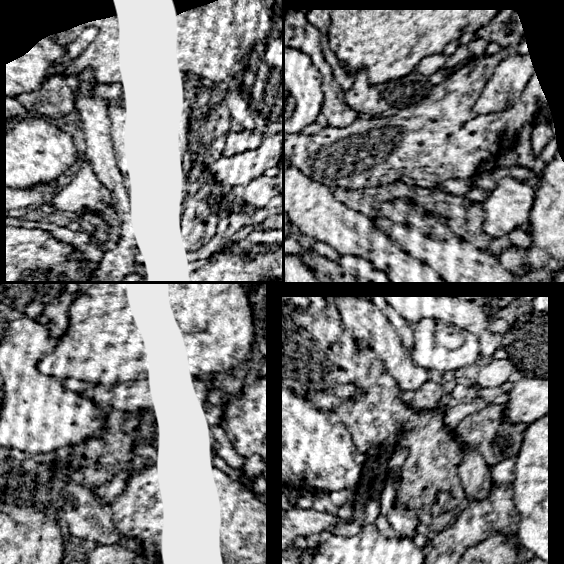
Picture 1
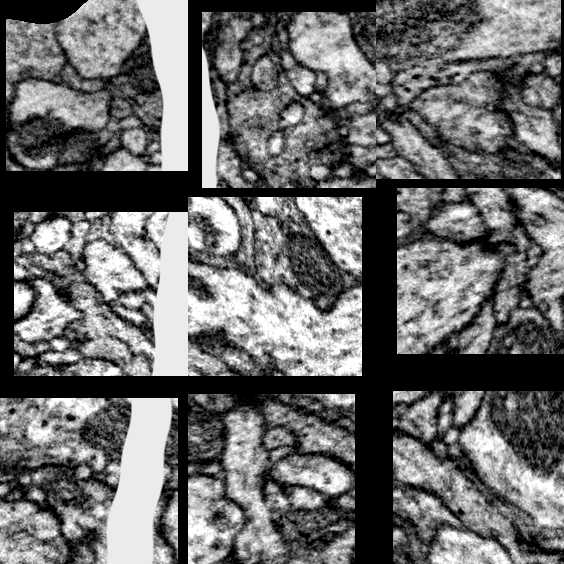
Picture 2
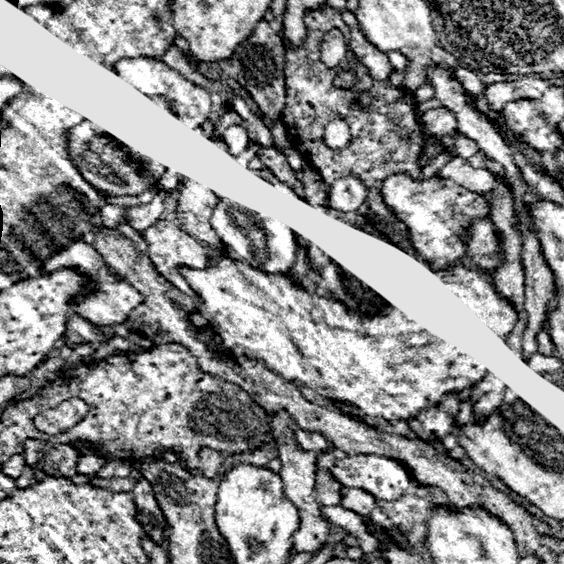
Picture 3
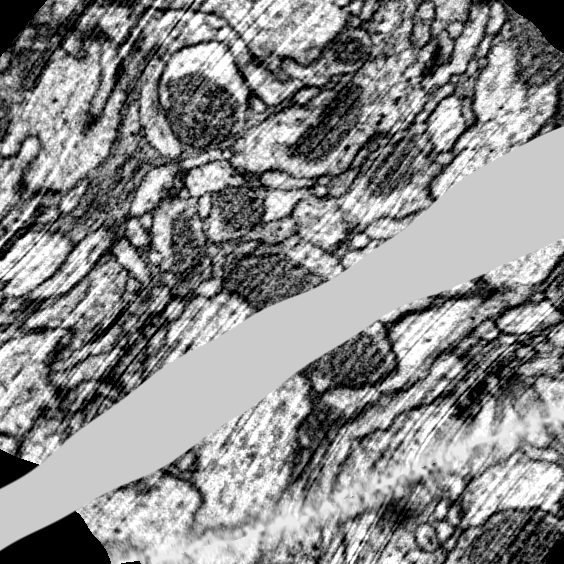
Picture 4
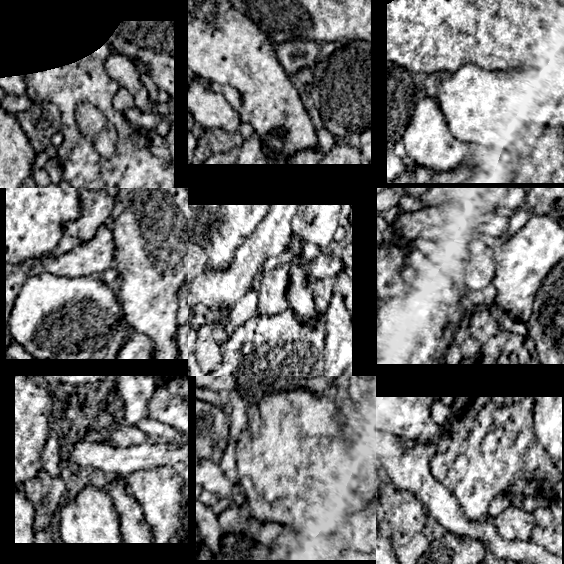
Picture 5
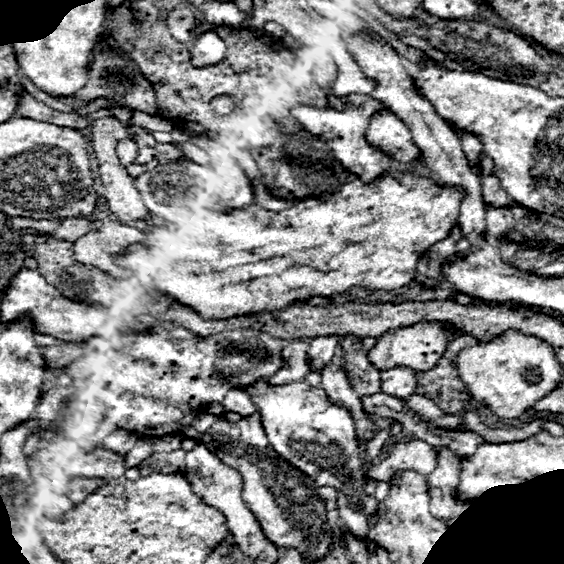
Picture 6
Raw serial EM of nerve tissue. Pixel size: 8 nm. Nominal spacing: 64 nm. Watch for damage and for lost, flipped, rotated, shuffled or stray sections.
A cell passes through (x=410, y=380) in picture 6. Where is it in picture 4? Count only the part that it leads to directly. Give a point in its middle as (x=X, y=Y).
(x=211, y=177)

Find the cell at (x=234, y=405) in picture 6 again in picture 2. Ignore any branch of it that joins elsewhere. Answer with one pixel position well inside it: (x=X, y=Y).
(x=114, y=471)

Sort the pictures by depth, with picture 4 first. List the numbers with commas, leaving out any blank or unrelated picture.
4, 5, 1, 2, 3, 6

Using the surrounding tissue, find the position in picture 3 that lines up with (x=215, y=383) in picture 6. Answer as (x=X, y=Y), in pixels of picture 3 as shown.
(x=191, y=429)

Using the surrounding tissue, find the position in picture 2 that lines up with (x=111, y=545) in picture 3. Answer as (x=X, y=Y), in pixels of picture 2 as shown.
(x=8, y=558)

